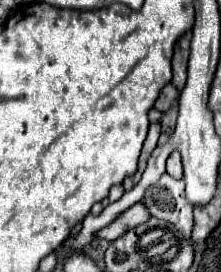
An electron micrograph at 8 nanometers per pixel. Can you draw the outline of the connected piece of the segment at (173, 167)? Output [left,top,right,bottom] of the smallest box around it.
[166,151,182,179]

